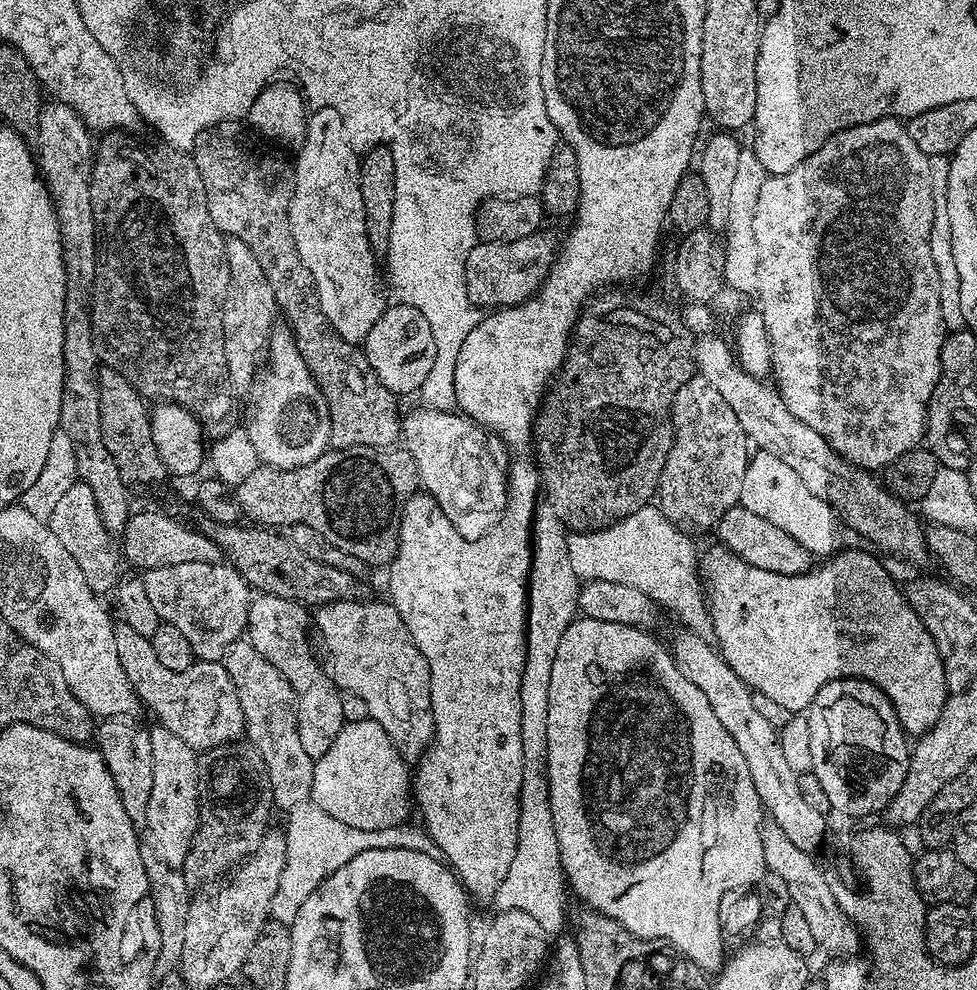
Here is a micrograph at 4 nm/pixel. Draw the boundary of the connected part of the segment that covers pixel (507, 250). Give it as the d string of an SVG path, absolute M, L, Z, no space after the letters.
M540 232L505 244L477 242L466 258L464 285L473 305L481 309L511 308L536 295L540 283L552 268L553 259L554 244L552 248L551 242Z

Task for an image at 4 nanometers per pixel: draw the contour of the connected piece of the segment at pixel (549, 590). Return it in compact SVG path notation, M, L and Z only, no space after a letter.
M540 506L536 509L536 516L532 519L532 569L528 575L528 633L526 634L526 666L522 670L522 750L524 751L524 777L522 778L522 790L520 791L520 813L518 814L518 830L516 831L516 853L514 862L508 864L508 873L506 878L502 878L502 886L498 886L494 897L494 904L497 909L503 910L522 910L542 926L542 930L550 938L556 938L561 935L560 930L564 926L564 894L566 892L566 881L564 879L564 867L560 865L560 851L558 850L558 834L554 834L554 814L550 814L550 798L548 797L548 782L546 779L546 757L548 754L548 743L546 742L546 714L550 706L550 670L554 667L554 657L558 655L558 645L562 643L562 634L572 625L572 621L577 619L578 609L576 599L580 593L581 581L577 580L574 569L570 566L570 550L568 549L569 529L564 527L562 518L554 514L554 510L547 506Z

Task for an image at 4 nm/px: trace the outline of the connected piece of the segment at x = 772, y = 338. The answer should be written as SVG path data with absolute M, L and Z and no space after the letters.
M885 118L843 128L829 140L822 142L810 158L798 162L794 170L786 174L768 176L762 182L762 190L754 213L754 239L758 246L758 286L754 299L765 323L772 351L771 375L776 376L774 388L779 392L786 410L806 422L810 430L818 430L822 438L837 455L865 470L882 470L894 458L906 454L906 450L917 447L925 439L928 418L928 400L940 377L940 351L946 335L939 305L938 269L934 266L930 252L931 226L934 225L934 198L930 182L930 158L918 150L914 138L910 138L907 127L899 119Z

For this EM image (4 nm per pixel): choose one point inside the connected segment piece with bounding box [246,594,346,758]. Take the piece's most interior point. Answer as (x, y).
(277, 628)

